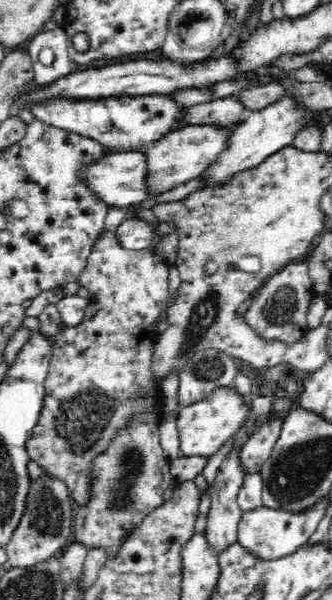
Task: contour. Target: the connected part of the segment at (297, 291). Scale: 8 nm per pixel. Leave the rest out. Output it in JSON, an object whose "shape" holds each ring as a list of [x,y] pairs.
{"shape":[[[304,258],[293,261],[277,274],[270,276],[258,288],[258,293],[252,299],[244,318],[255,330],[255,333],[265,339],[278,339],[285,343],[295,343],[309,329],[307,312],[315,295],[313,283],[308,273],[307,260]]]}

